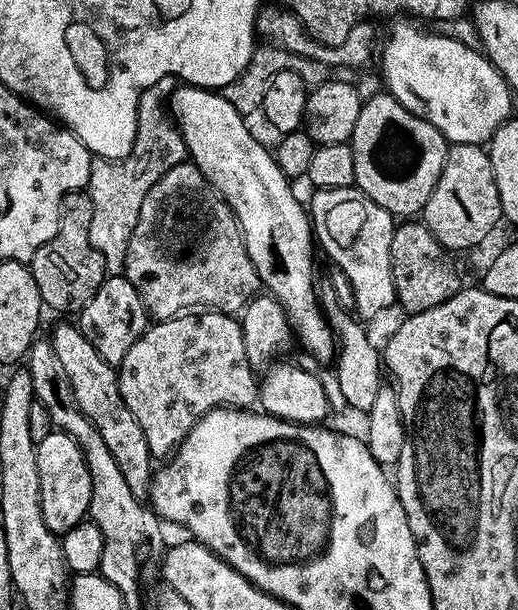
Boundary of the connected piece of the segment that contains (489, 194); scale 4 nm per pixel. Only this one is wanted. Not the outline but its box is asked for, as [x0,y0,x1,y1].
[421,143,502,252]

